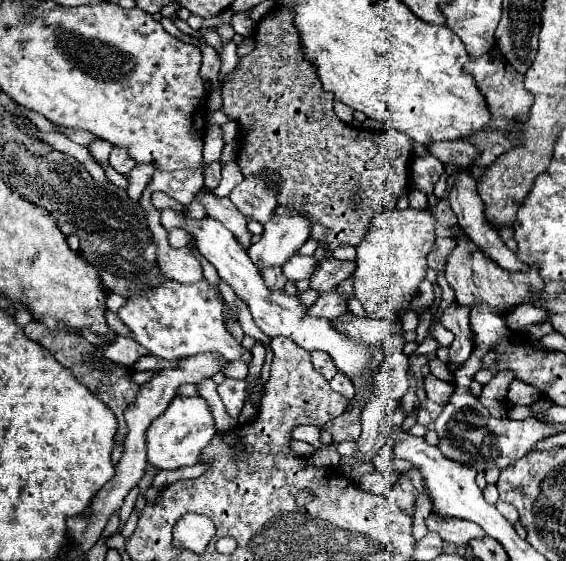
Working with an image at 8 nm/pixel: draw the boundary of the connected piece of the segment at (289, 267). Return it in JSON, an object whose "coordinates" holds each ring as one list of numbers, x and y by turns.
{"coordinates":[[294,255,294,257,282,267,282,273,284,273,284,277,286,277,288,281,296,283,296,281,308,279,314,269,316,269,316,259,314,259,314,257]]}

